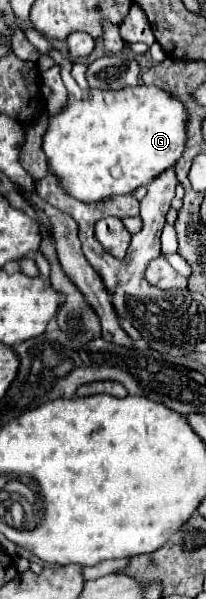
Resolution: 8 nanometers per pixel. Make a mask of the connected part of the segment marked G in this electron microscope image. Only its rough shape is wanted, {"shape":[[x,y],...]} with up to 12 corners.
{"shape":[[158,86],[80,90],[44,152],[62,188],[132,194],[186,150],[186,106]]}

